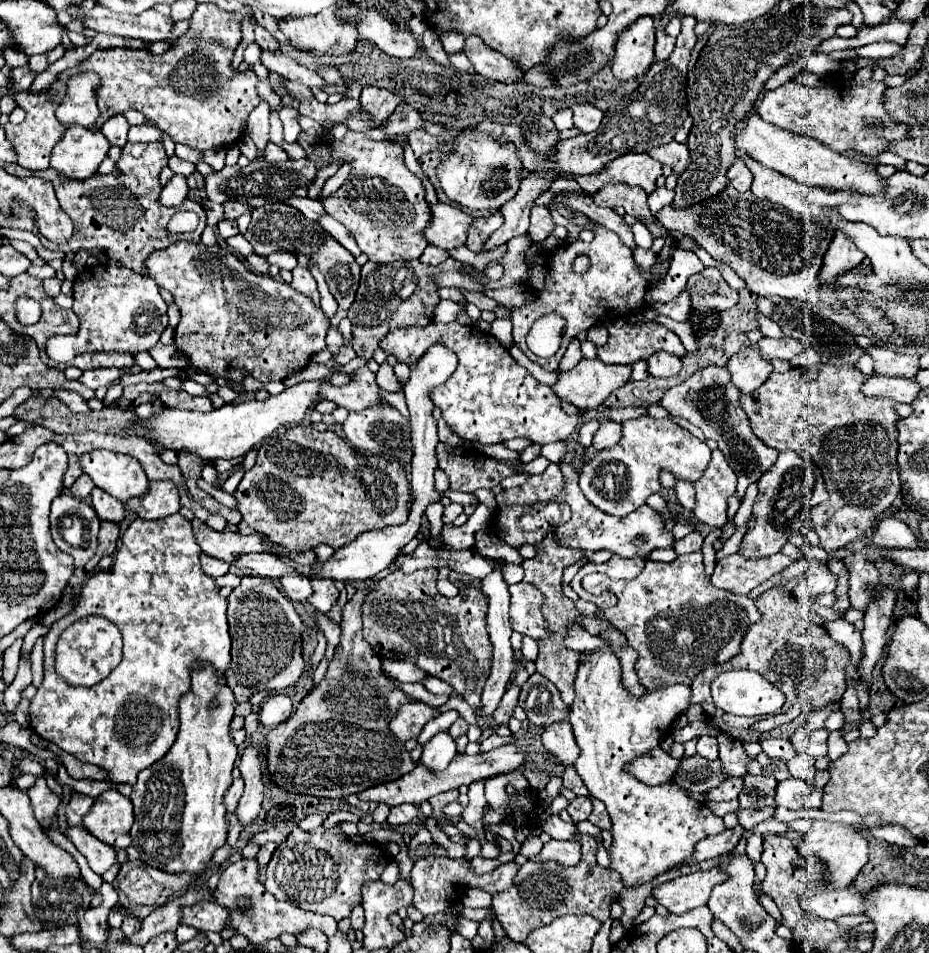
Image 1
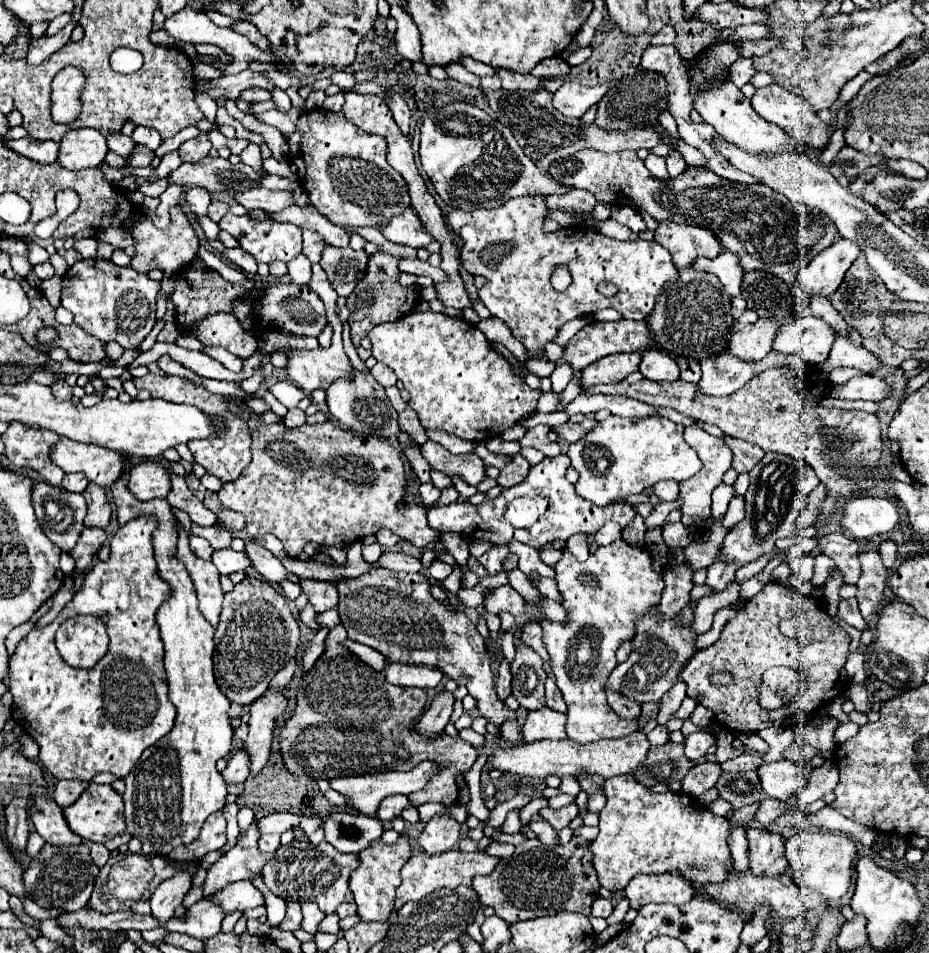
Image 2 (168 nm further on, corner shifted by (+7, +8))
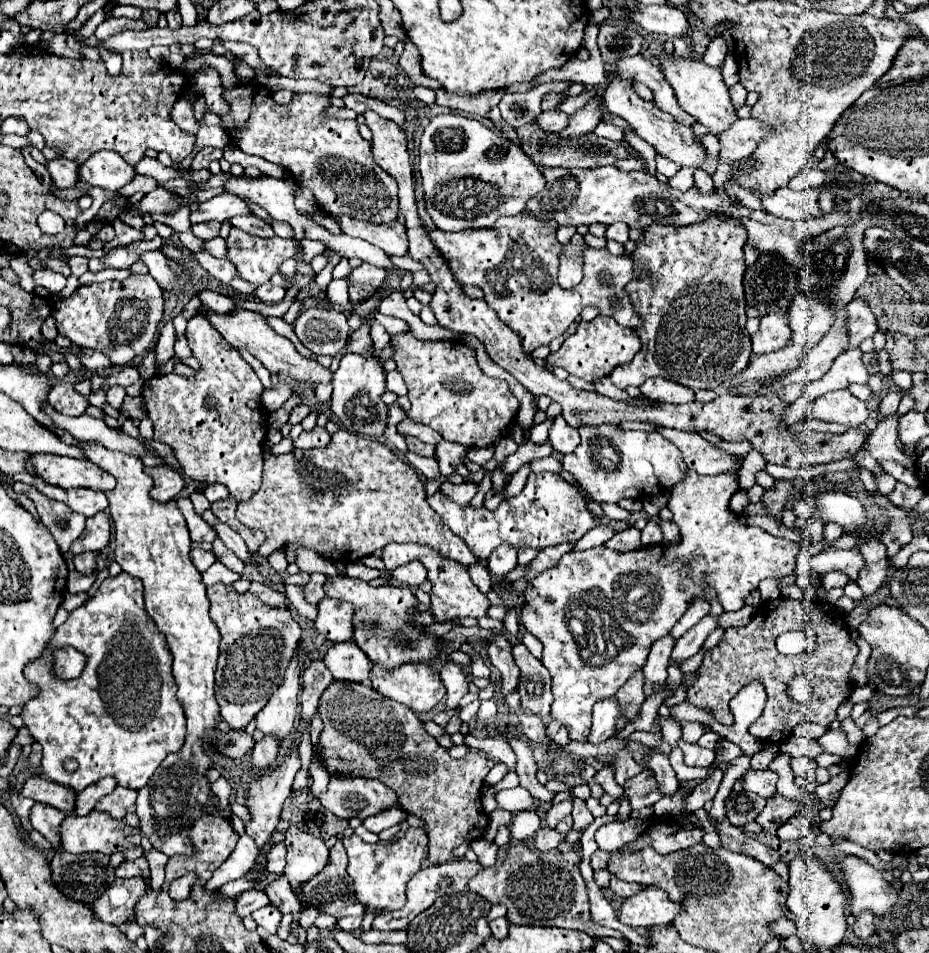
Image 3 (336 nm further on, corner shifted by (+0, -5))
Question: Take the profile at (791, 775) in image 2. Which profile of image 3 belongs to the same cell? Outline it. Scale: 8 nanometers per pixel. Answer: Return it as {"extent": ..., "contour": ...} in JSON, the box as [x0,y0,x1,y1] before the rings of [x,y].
{"extent":[744,770,778,798],"contour":[[[748,770],[744,774],[744,790],[754,792],[762,798],[772,798],[776,796],[776,782],[778,782],[778,774],[772,770]]]}

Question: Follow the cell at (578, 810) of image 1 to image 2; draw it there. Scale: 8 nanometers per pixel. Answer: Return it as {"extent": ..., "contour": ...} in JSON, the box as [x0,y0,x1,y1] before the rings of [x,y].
{"extent":[539,803,579,831],"contour":[[[575,803],[563,807],[563,809],[551,809],[551,807],[539,809],[539,815],[541,815],[555,831],[561,831],[563,827],[567,827],[567,825],[575,819],[577,813],[579,813],[579,811],[577,811],[577,805],[575,805]]]}

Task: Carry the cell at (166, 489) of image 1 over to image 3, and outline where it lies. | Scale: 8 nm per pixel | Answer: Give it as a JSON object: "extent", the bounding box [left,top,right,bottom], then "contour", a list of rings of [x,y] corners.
{"extent":[144,464,184,502],"contour":[[[168,464],[146,466],[144,470],[154,480],[154,486],[150,490],[150,496],[156,502],[170,502],[170,500],[174,500],[180,494],[180,490],[184,488],[182,474],[176,472],[176,470],[172,470]]]}

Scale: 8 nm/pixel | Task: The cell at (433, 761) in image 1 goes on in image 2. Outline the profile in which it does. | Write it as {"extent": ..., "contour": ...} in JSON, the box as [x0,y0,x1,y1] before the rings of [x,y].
{"extent":[417,691,455,737],"contour":[[[451,691],[437,693],[417,725],[419,733],[425,737],[435,737],[435,735],[443,733],[443,727],[453,713],[453,701],[455,701],[455,697]]]}

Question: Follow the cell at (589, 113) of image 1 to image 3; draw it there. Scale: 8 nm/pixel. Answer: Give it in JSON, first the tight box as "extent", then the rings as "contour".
{"extent":[536,110,570,132],"contour":[[[548,110],[548,112],[542,112],[542,114],[540,114],[536,120],[538,120],[540,128],[560,132],[560,130],[568,128],[570,116],[568,116],[566,112],[560,112],[560,110]]]}

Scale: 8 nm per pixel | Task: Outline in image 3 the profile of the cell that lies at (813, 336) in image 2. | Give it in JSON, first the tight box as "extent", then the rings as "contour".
{"extent":[846,298,878,350],"contour":[[[854,298],[846,306],[846,312],[848,312],[846,332],[848,332],[848,350],[850,350],[850,348],[858,348],[866,338],[872,338],[878,326],[868,304],[858,298]]]}

